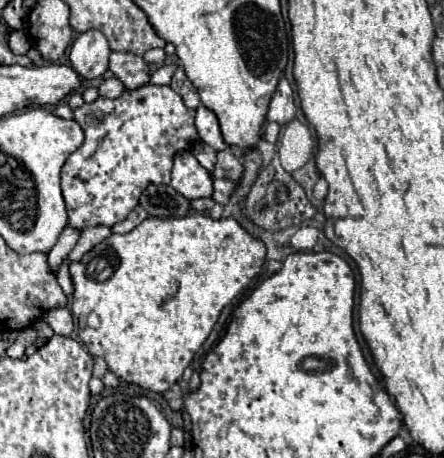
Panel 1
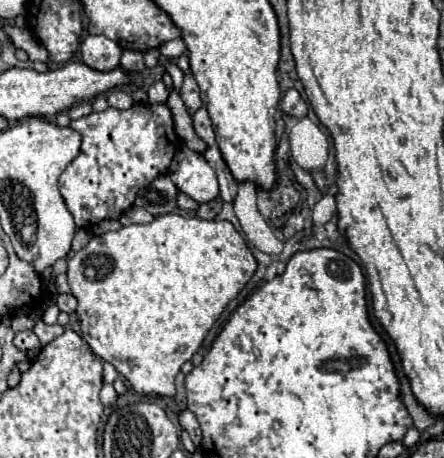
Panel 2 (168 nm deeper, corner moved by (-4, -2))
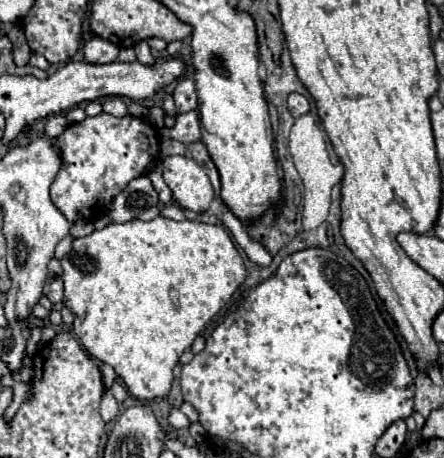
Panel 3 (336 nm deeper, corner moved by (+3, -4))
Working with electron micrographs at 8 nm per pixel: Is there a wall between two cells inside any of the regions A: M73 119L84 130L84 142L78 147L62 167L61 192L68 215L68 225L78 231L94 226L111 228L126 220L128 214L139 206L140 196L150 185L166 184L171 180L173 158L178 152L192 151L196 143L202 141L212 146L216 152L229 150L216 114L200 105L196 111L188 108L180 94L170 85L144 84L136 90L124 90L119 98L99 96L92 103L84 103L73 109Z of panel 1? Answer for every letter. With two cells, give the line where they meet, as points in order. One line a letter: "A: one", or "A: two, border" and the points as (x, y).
A: two, border (195, 111), (194, 125), (201, 140)

